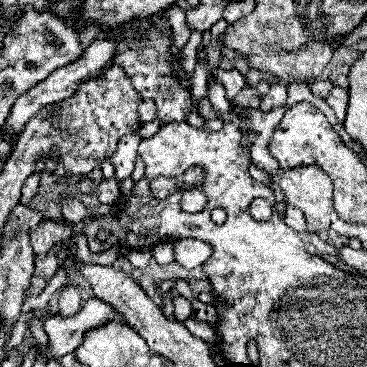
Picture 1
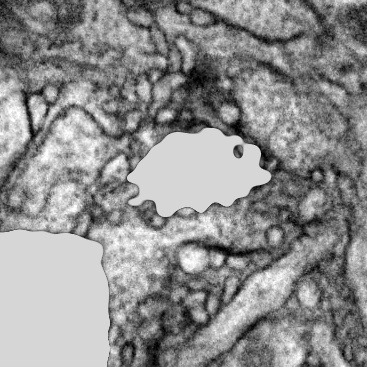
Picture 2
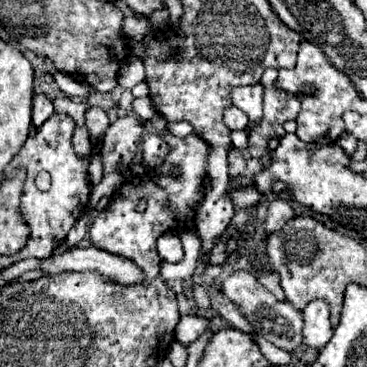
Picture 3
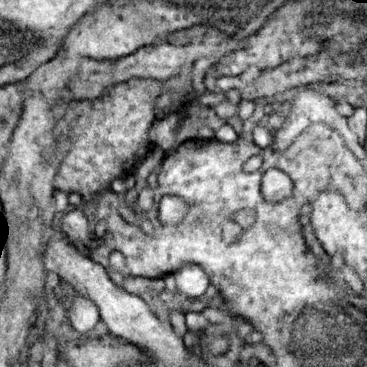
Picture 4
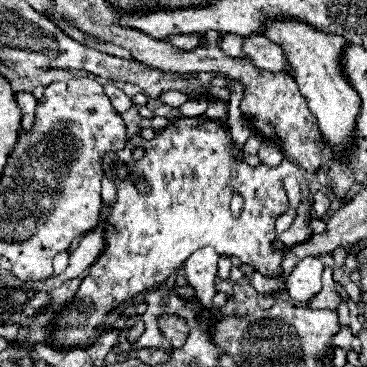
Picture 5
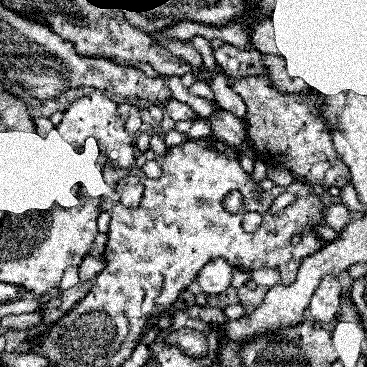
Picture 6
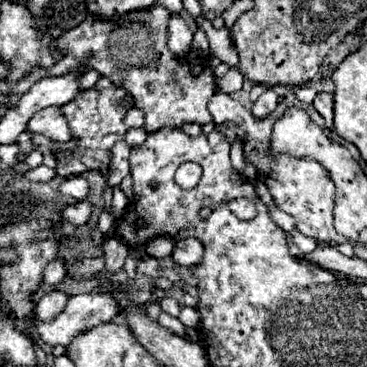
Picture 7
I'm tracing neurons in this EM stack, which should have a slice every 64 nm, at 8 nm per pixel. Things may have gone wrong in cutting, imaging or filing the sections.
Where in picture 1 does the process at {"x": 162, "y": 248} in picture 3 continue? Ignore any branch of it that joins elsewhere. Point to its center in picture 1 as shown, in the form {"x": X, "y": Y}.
{"x": 190, "y": 253}

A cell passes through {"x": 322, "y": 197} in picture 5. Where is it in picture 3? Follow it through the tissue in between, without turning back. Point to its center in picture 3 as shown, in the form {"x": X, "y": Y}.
{"x": 279, "y": 211}

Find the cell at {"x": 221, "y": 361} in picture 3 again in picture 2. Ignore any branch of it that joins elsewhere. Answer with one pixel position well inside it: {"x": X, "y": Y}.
{"x": 275, "y": 350}

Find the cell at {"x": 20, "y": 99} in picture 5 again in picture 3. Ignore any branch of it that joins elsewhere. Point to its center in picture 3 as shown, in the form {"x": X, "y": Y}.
{"x": 43, "y": 109}

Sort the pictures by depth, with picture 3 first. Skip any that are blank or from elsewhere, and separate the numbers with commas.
3, 7, 1, 2, 4, 6, 5

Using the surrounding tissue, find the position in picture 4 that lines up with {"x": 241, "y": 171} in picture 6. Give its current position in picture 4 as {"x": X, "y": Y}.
{"x": 160, "y": 175}

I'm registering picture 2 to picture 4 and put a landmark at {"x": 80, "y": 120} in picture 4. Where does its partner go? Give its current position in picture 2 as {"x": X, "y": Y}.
{"x": 305, "y": 97}

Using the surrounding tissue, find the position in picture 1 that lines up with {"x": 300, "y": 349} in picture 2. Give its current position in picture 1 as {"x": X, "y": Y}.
{"x": 79, "y": 347}

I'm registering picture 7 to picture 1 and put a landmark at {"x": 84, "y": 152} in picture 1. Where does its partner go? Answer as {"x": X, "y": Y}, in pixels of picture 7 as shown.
{"x": 77, "y": 156}

